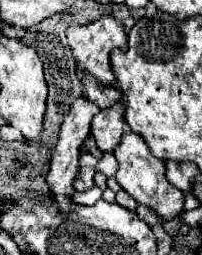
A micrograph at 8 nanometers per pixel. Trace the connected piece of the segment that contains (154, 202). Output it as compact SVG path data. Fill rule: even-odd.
M125 133L121 139L121 145L115 149L115 157L119 161L119 169L117 169L117 183L121 185L123 191L127 191L139 205L145 205L149 209L153 209L159 217L163 217L165 221L175 219L177 215L181 215L183 211L183 191L175 189L167 179L165 179L165 163L161 159L157 159L155 155L151 155L149 147L145 147L145 141L141 141L141 137L137 133Z

